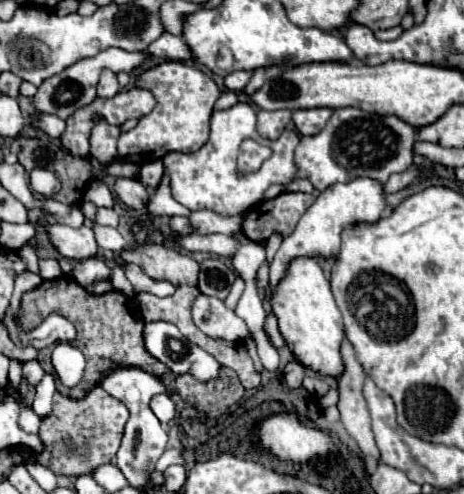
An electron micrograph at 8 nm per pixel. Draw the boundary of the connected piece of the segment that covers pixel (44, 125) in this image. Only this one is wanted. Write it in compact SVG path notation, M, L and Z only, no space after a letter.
M37 113L31 121L31 127L47 133L49 137L59 137L65 129L65 121L59 119L57 115L51 115L51 113Z

